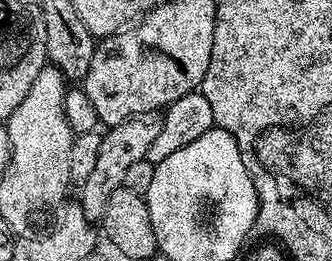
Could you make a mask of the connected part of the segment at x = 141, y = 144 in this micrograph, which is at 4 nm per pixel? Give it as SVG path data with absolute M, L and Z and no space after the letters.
M137 116L103 131L98 148L98 161L90 171L90 176L86 176L86 180L78 186L78 201L89 222L96 224L103 219L107 201L119 186L123 186L124 177L131 165L138 164L138 160L148 157L150 144L154 144L154 136L158 136L160 127L159 121L151 122L152 120L148 116Z

